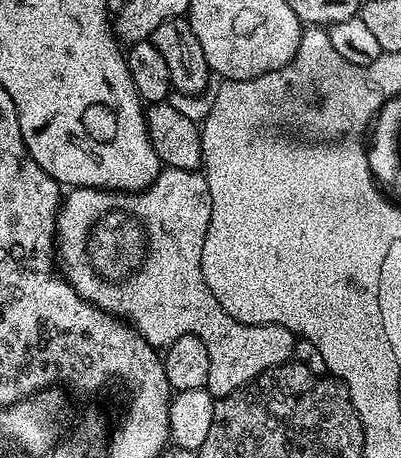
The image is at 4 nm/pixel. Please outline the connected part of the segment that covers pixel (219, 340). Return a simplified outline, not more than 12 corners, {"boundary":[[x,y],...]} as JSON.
{"boundary":[[163,168],[80,189],[56,257],[83,299],[155,349],[208,347],[227,397],[296,334],[240,323],[202,274],[212,195]]}

